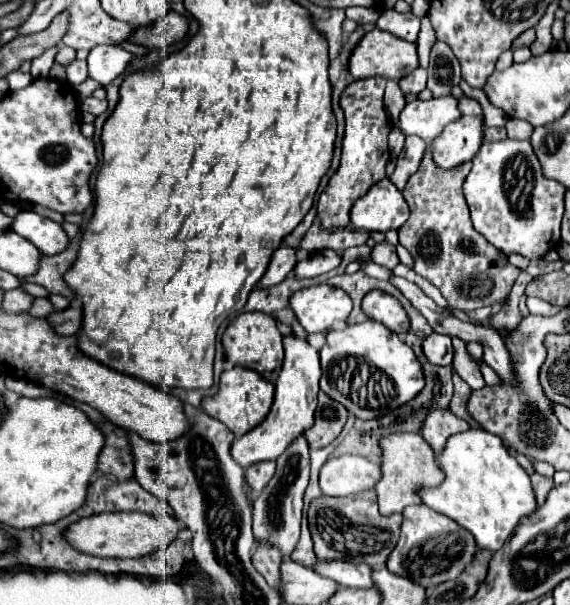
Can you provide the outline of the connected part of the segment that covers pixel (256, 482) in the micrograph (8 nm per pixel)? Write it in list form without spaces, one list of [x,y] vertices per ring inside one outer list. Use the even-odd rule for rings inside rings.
[[[263,461],[263,463],[251,465],[249,469],[245,469],[245,479],[249,487],[259,493],[271,481],[273,471],[275,471],[275,461]]]

